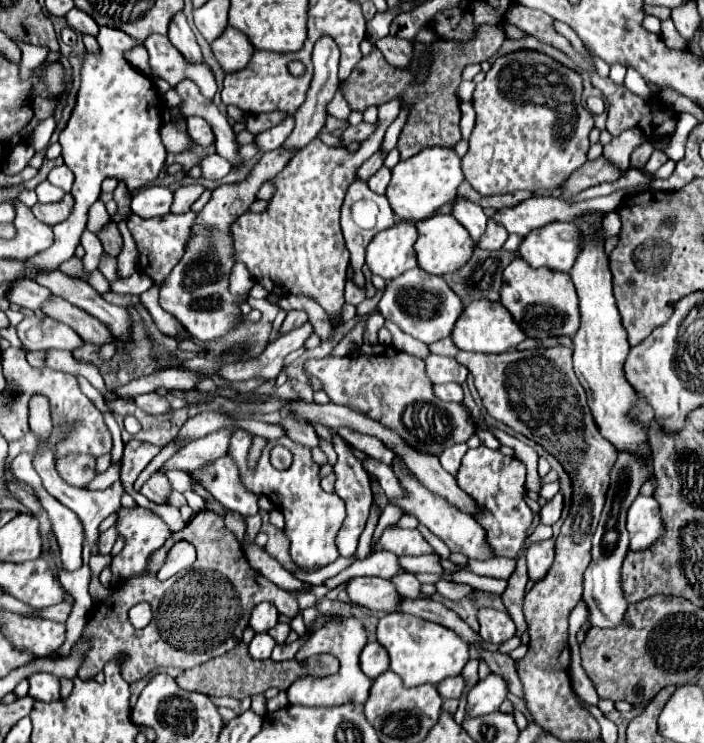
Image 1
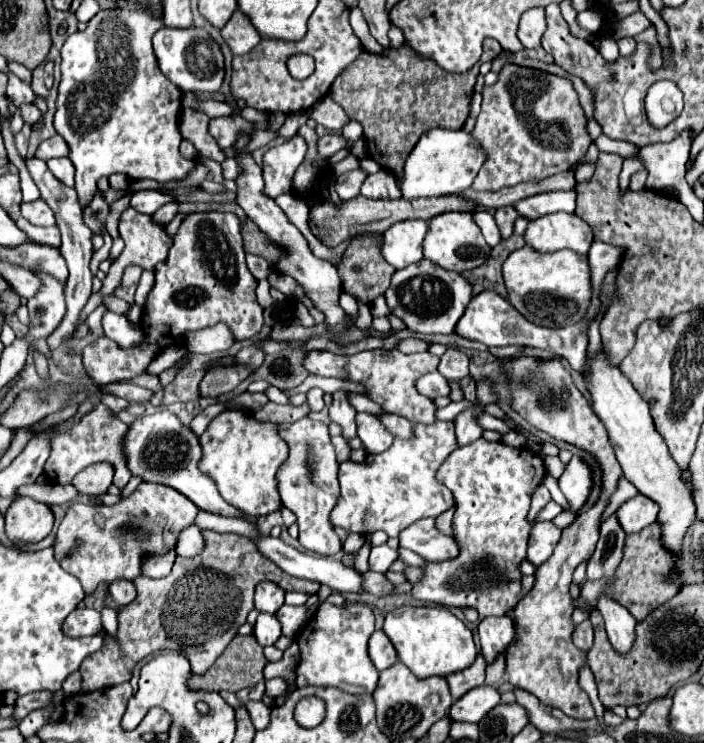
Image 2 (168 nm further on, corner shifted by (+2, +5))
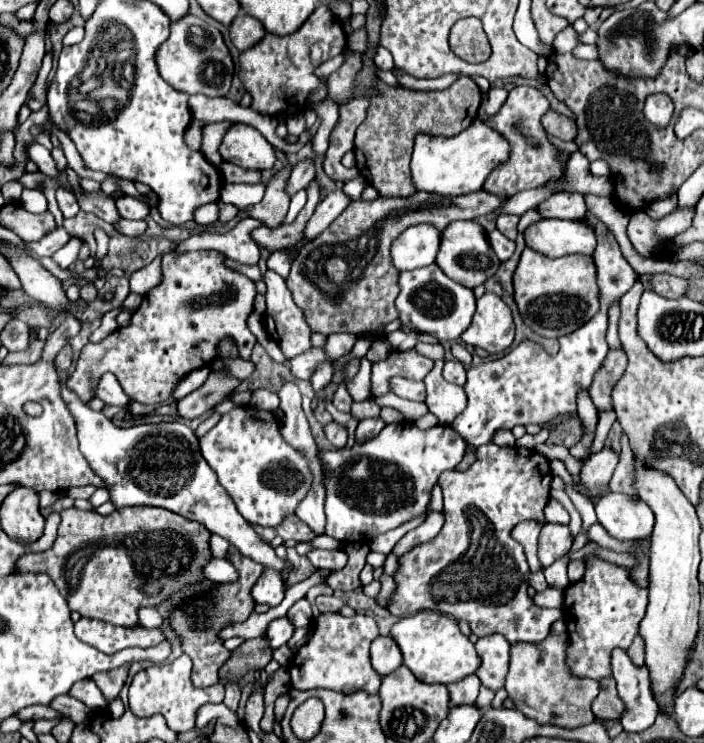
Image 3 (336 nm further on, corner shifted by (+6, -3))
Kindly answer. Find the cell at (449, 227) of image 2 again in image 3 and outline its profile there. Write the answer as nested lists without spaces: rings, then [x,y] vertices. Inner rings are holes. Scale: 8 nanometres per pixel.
[[[451,222],[443,232],[441,232],[441,244],[439,244],[439,252],[435,258],[435,264],[455,282],[467,286],[467,288],[475,288],[479,284],[483,284],[489,276],[493,276],[499,268],[499,260],[493,252],[493,248],[489,248],[489,242],[485,240],[485,230],[477,224],[477,222]]]

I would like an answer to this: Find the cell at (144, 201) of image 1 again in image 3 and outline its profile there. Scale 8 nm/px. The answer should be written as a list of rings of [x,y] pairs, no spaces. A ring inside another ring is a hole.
[[[123,196],[117,200],[117,210],[125,220],[145,220],[151,208],[133,196]]]

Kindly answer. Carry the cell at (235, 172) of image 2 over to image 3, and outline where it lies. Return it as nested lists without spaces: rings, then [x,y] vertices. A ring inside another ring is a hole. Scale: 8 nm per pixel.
[[[223,182],[221,186],[221,202],[229,202],[235,204],[239,210],[257,204],[265,194],[265,184],[257,182],[257,184],[229,184]]]

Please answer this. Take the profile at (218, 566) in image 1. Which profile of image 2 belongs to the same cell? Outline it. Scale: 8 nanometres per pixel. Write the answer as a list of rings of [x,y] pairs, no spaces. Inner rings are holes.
[[[203,532],[203,536],[207,540],[203,554],[199,554],[197,558],[177,558],[173,564],[173,572],[167,578],[155,580],[155,578],[139,576],[135,580],[137,598],[119,612],[117,640],[113,640],[111,636],[105,636],[105,640],[107,640],[105,648],[95,652],[95,656],[85,658],[79,668],[82,676],[82,692],[101,690],[101,688],[115,686],[115,684],[129,680],[133,666],[137,662],[141,662],[145,656],[155,654],[159,650],[183,652],[189,658],[193,672],[205,674],[215,664],[215,660],[221,656],[221,652],[227,648],[227,644],[233,640],[233,636],[237,634],[237,628],[241,624],[245,624],[249,612],[255,608],[253,592],[261,580],[273,580],[273,582],[281,584],[281,588],[285,588],[285,590],[297,590],[297,592],[305,592],[305,594],[317,594],[321,588],[313,580],[301,580],[301,578],[293,578],[293,576],[281,572],[281,568],[277,568],[271,560],[263,558],[257,552],[257,548],[253,546],[253,542],[247,536],[215,534],[215,532]]]

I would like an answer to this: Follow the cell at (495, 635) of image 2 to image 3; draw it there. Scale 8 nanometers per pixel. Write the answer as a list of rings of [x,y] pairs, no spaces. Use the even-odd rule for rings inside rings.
[[[489,634],[475,642],[477,654],[481,658],[481,666],[477,676],[483,686],[491,690],[499,690],[505,684],[507,668],[509,668],[509,642],[501,634]]]

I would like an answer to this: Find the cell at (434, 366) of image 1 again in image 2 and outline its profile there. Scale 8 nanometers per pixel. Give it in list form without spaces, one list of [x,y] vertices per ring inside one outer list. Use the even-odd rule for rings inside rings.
[[[447,348],[447,352],[441,356],[439,372],[447,380],[461,380],[461,378],[469,376],[469,358],[467,358],[467,354],[459,348]]]

